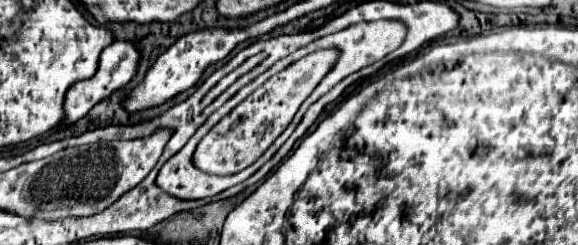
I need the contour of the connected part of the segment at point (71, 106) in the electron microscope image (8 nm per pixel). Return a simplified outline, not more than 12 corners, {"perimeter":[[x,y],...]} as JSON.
{"perimeter":[[133,41],[105,47],[97,73],[65,95],[67,125],[137,75]]}

